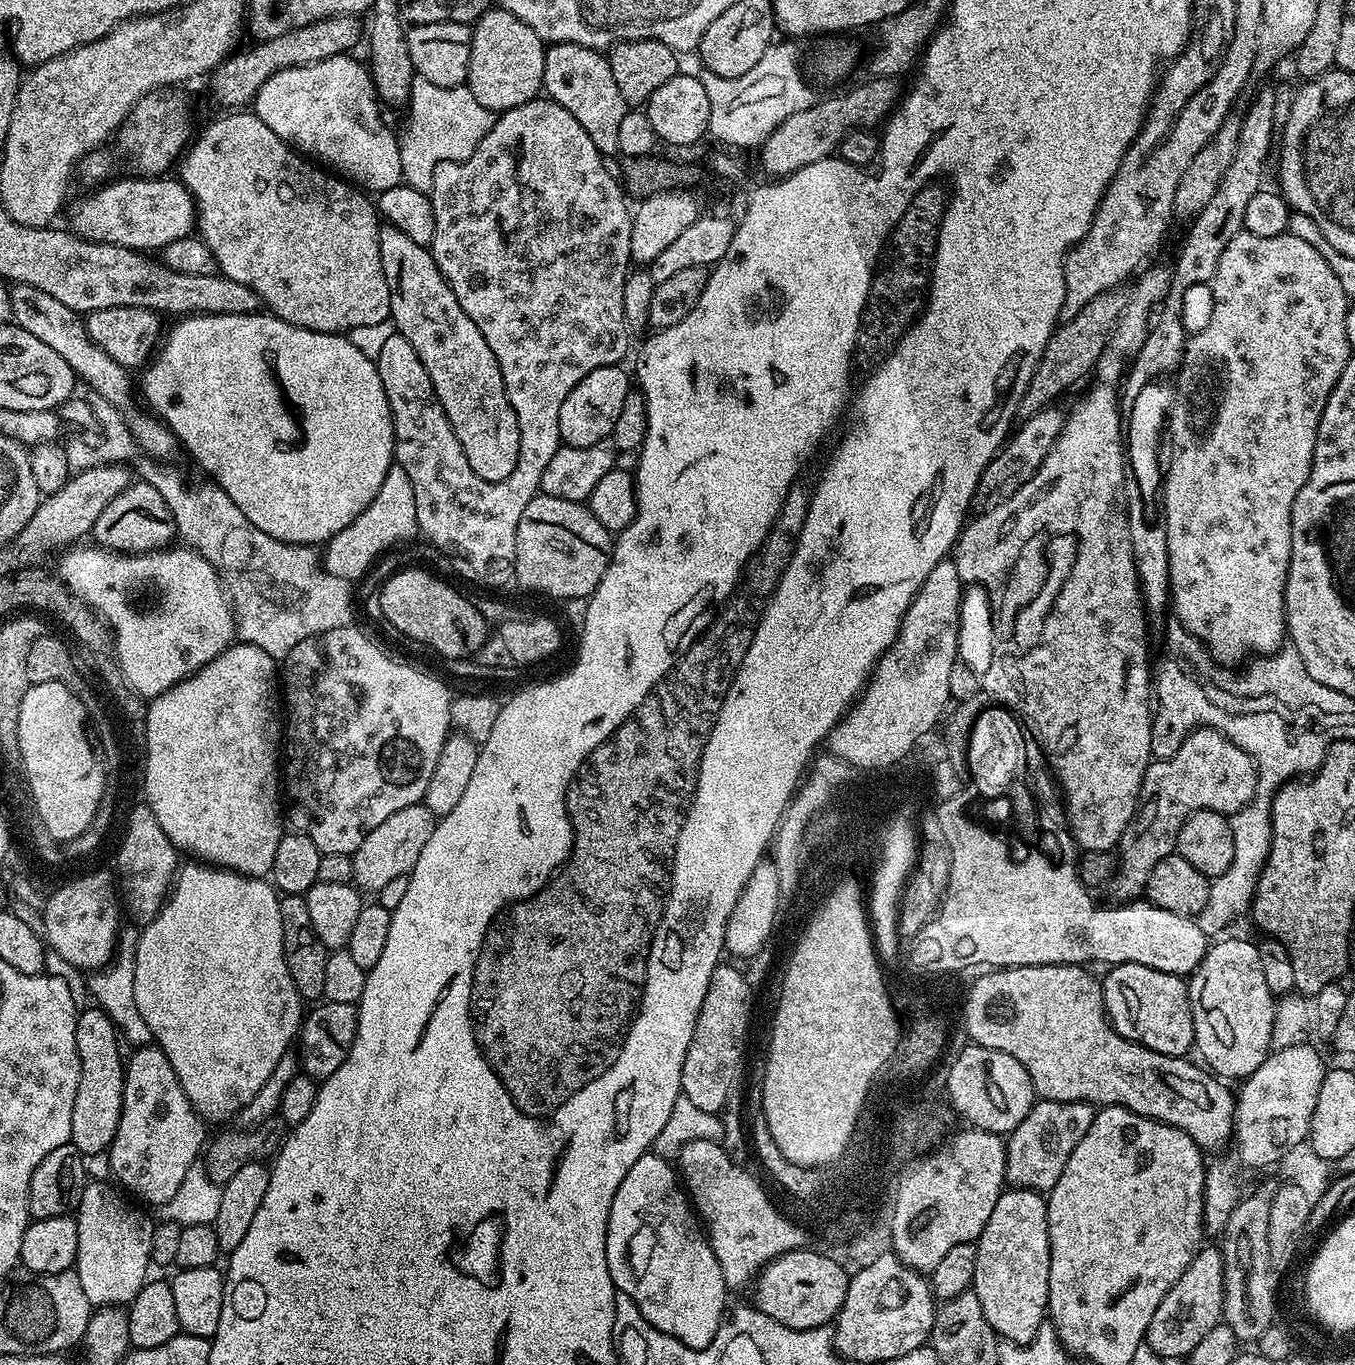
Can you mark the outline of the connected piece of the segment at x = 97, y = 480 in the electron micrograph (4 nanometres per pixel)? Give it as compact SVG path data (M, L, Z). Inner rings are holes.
M124 464L98 465L75 473L58 491L49 492L41 499L38 510L34 510L34 518L26 522L15 538L17 558L28 564L31 560L42 559L55 548L64 550L83 541L98 522L102 510L133 483L133 473Z

